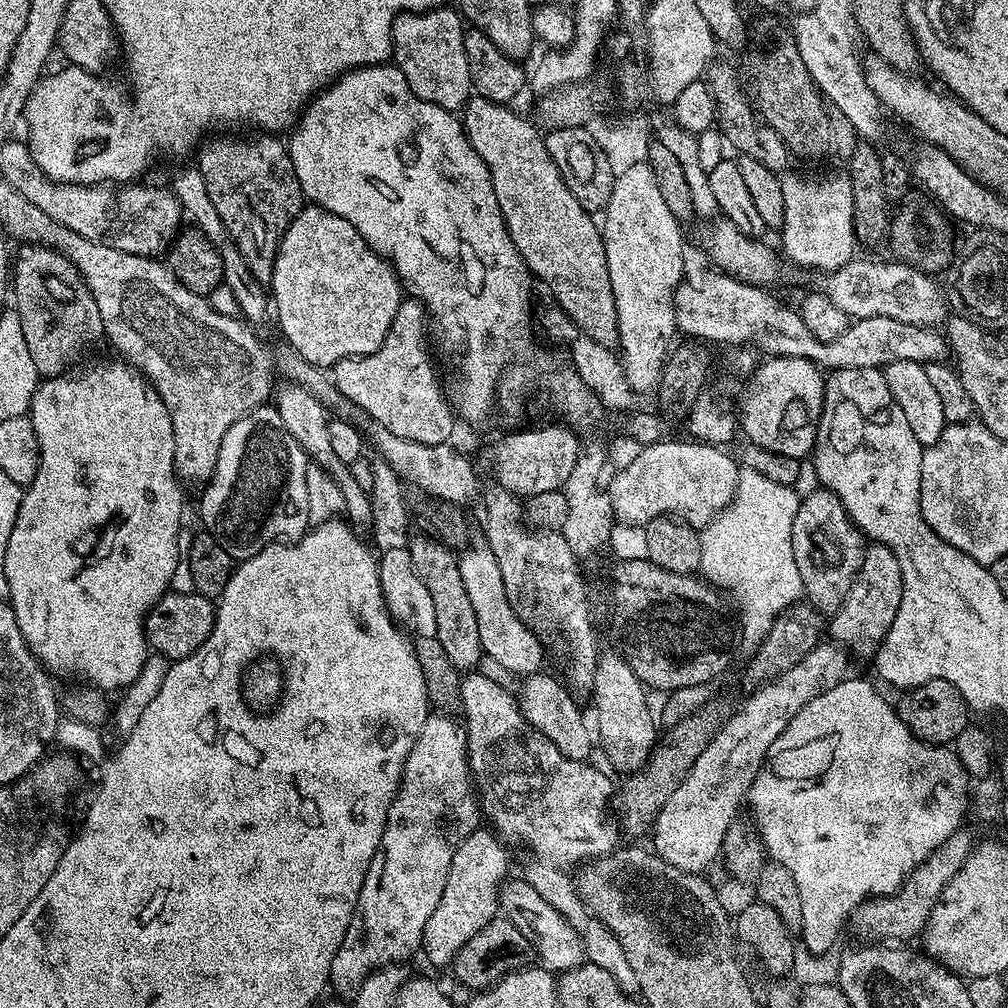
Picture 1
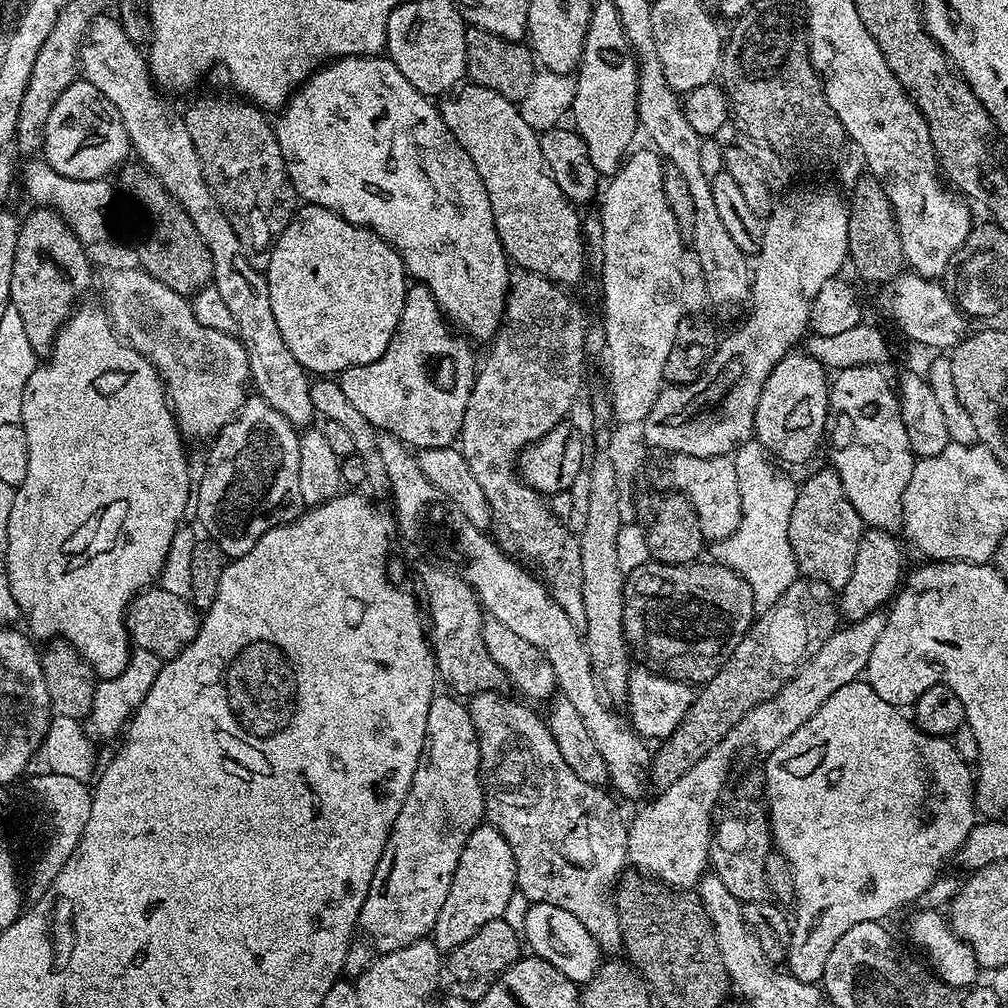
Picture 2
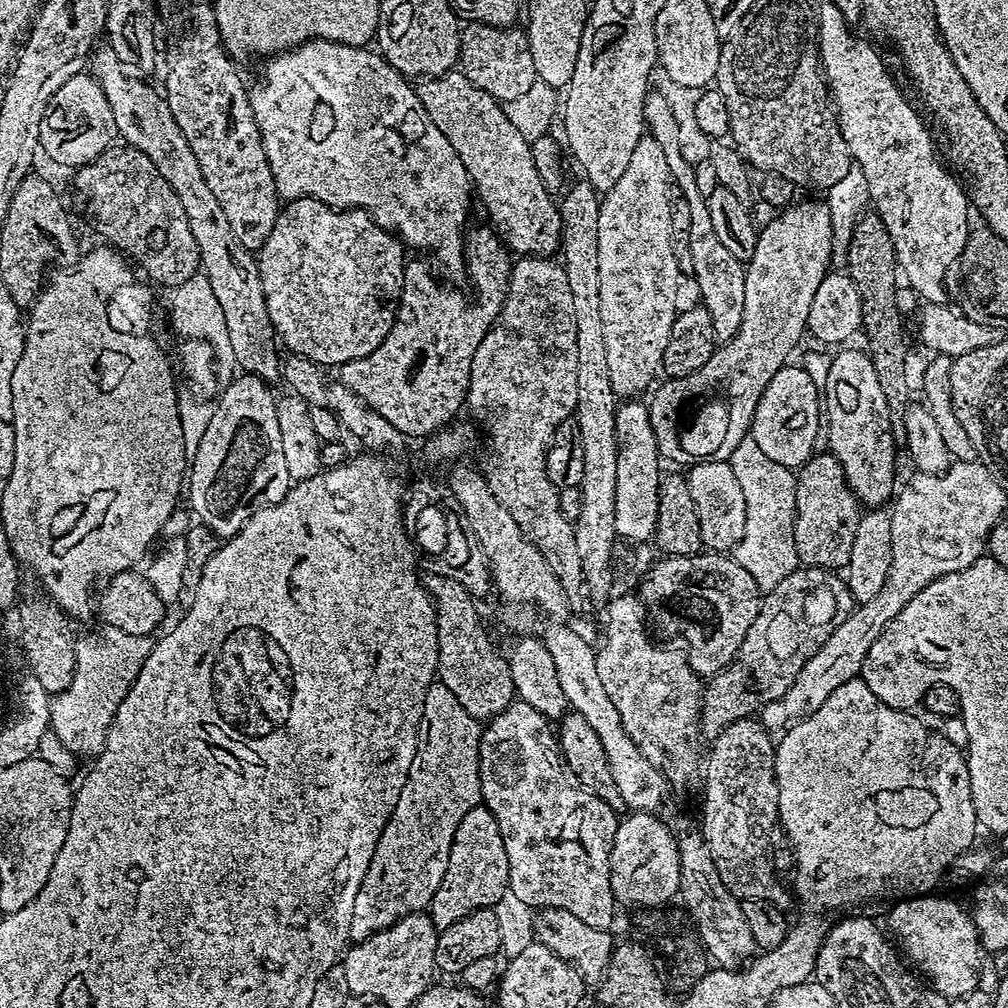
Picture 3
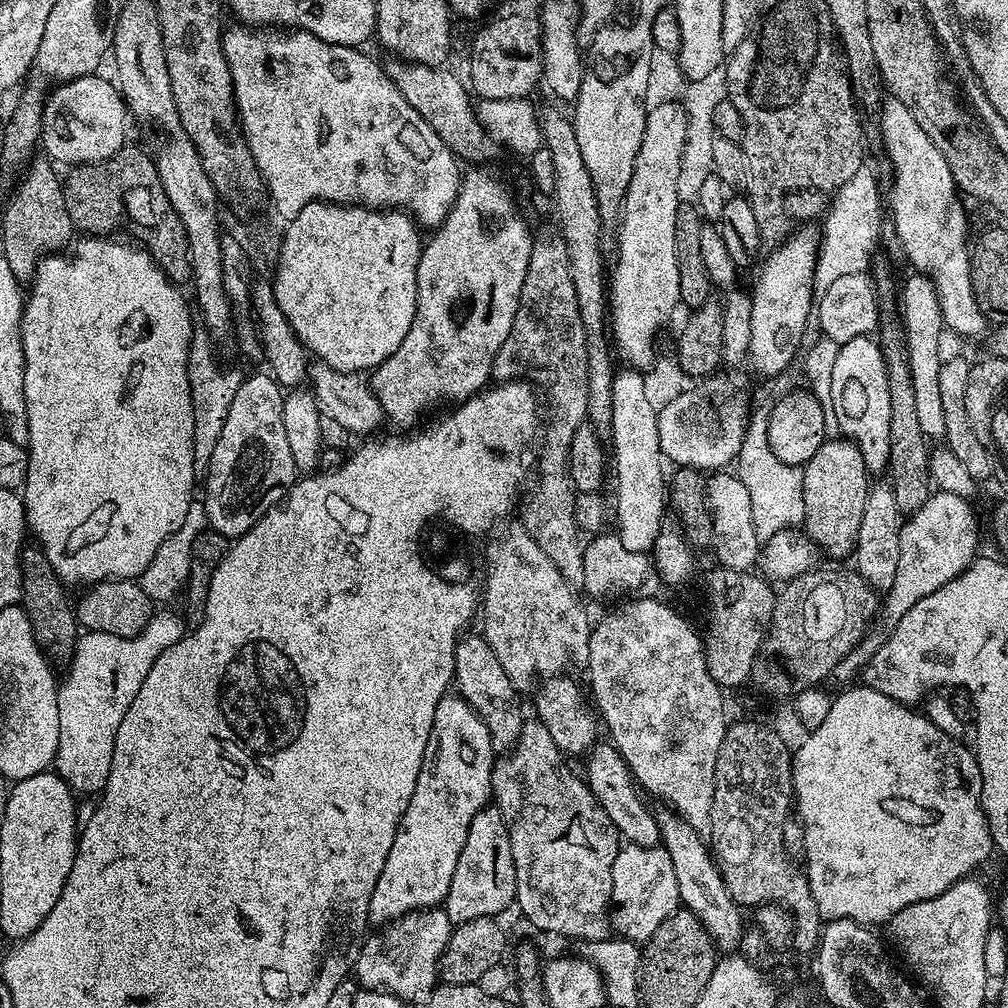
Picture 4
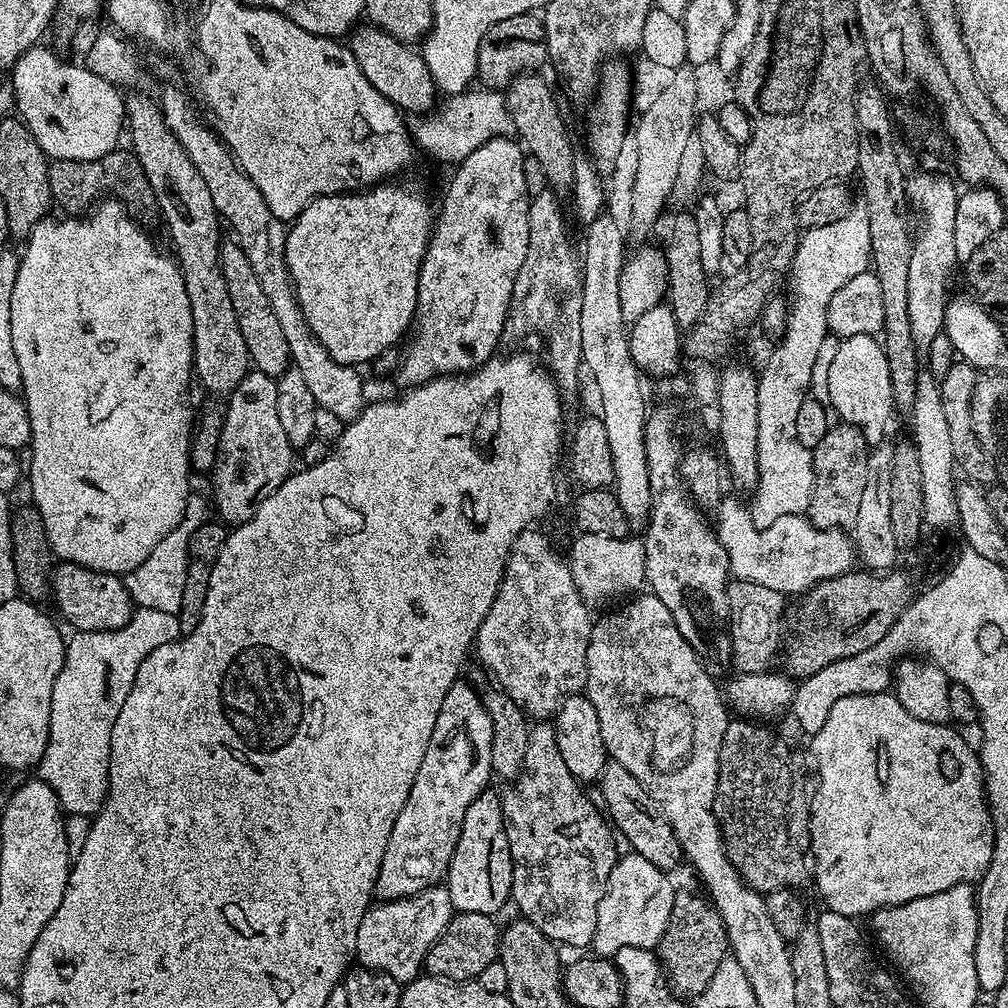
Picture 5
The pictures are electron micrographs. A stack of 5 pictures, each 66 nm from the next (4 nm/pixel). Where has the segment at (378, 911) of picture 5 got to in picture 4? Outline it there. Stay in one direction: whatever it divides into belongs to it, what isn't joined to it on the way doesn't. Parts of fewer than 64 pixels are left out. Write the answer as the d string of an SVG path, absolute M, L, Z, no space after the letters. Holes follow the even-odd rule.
M440 906L413 910L391 922L389 928L382 929L377 936L369 935L361 944L354 976L360 979L361 989L374 988L377 992L389 992L399 1000L415 1002L436 987L440 955L452 937L454 925Z

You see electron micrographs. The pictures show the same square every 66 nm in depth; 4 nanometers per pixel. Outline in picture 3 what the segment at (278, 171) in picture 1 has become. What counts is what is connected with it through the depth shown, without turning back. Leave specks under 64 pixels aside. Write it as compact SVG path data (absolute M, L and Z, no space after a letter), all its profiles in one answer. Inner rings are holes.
M211 3L178 9L168 24L168 32L172 35L172 45L168 48L168 77L164 80L162 92L170 106L170 114L174 114L178 130L186 134L190 150L194 150L194 158L198 158L202 178L206 178L206 186L210 186L214 198L218 198L218 206L222 206L226 213L238 242L242 242L248 252L259 253L281 219L282 201L266 156L260 127L254 118L249 89L244 89L244 80L236 69L237 61L228 55L221 41L216 12Z

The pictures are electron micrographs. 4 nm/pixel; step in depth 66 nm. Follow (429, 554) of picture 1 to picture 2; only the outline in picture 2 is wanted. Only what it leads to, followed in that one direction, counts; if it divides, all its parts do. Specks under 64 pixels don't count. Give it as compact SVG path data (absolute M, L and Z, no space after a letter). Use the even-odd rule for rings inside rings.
M424 564L420 568L420 584L424 587L424 596L428 599L428 612L426 608L426 616L432 619L432 628L430 624L430 647L436 657L436 670L441 681L444 680L449 684L451 691L460 698L471 698L476 695L477 692L491 692L493 690L500 690L505 687L506 677L504 671L498 666L498 662L494 662L494 658L490 658L490 654L486 650L486 642L482 642L482 626L484 625L486 616L480 607L480 600L476 597L476 591L472 589L472 585L464 579L463 575L457 574L456 576L452 572L447 572L444 568L439 568L436 564Z

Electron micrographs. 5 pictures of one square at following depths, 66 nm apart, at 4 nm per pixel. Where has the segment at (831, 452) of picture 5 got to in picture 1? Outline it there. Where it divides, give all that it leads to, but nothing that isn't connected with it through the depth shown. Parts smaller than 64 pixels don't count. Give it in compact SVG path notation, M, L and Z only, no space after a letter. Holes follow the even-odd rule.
M816 486L809 496L805 495L798 506L798 514L794 514L794 530L792 531L794 546L794 562L798 562L798 574L802 574L802 586L807 603L821 614L835 614L842 606L854 578L864 561L866 537L848 517L846 506L833 492L823 486Z

